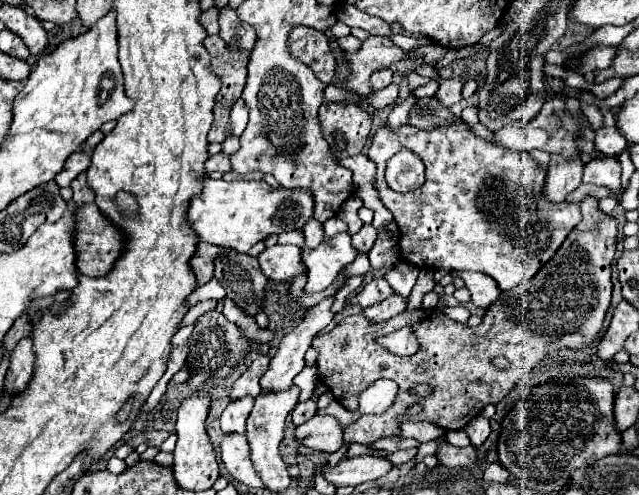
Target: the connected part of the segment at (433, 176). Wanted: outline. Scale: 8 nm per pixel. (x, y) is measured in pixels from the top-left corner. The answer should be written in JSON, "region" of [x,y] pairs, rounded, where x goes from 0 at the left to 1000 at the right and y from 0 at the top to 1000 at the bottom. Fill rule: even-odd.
{"region":[[[723,244],[707,248],[704,257],[685,257],[682,265],[657,265],[645,253],[629,253],[623,265],[610,265],[604,253],[588,265],[576,317],[592,333],[588,378],[595,386],[598,410],[610,422],[626,459],[626,511],[629,519],[651,539],[673,543],[729,543],[754,547],[767,556],[786,588],[811,580],[823,564],[833,564],[836,552],[867,515],[879,495],[886,475],[908,451],[908,414],[879,406],[864,410],[848,394],[854,370],[854,341],[848,341],[829,313],[804,309],[782,293],[773,293],[754,277],[745,277],[732,253]],[[629,297],[645,301],[667,333],[667,366],[643,388],[620,390],[607,378],[601,362],[607,321],[623,309]],[[651,402],[660,410],[651,414]]]}

